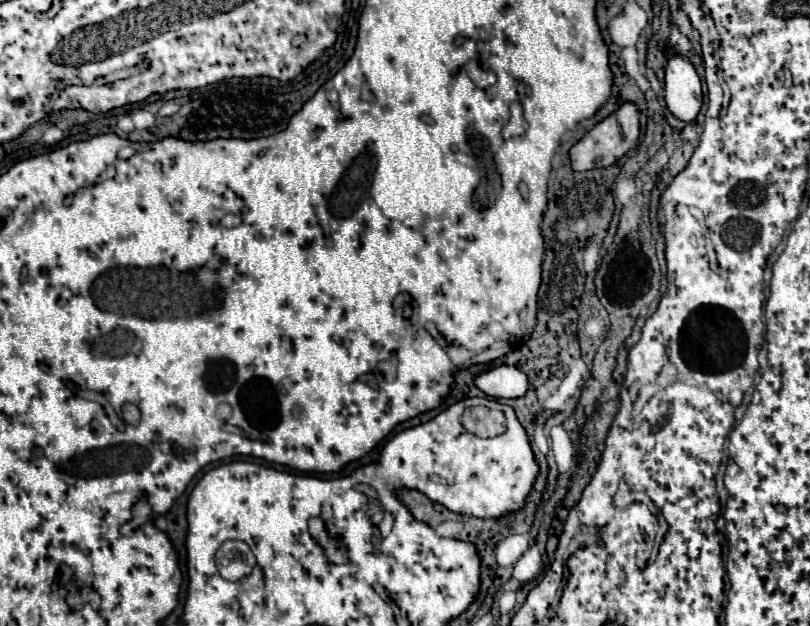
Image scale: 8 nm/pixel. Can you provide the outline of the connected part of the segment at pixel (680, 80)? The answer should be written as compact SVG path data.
M673 55L665 67L665 103L669 111L685 123L695 121L701 111L701 101L697 99L699 93L701 79L689 59Z

